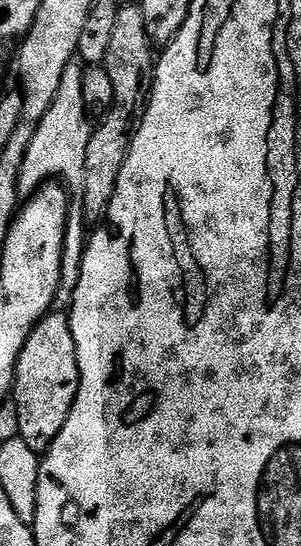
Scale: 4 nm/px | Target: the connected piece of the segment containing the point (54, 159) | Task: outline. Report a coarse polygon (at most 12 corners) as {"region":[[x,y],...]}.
{"region":[[83,65],[60,90],[18,170],[19,193],[81,181],[91,133]]}

